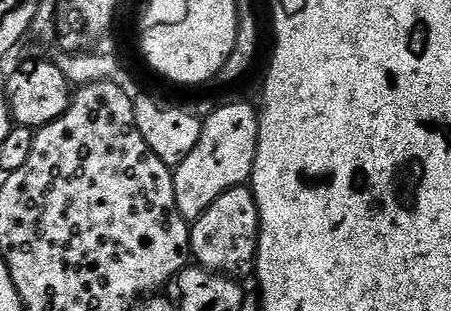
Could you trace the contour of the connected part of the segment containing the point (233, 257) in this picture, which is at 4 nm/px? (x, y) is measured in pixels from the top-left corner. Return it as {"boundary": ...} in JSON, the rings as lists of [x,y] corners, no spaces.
{"boundary":[[[240,186],[225,190],[191,224],[191,255],[200,268],[207,268],[221,276],[242,277],[242,272],[252,267],[259,241],[259,211],[250,187]]]}

